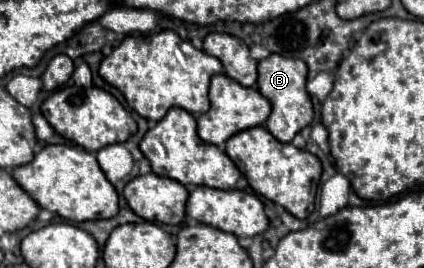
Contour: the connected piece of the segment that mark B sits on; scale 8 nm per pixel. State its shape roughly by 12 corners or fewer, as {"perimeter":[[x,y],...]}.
{"perimeter":[[271,54],[257,90],[271,104],[265,128],[291,142],[311,124],[307,64]]}

